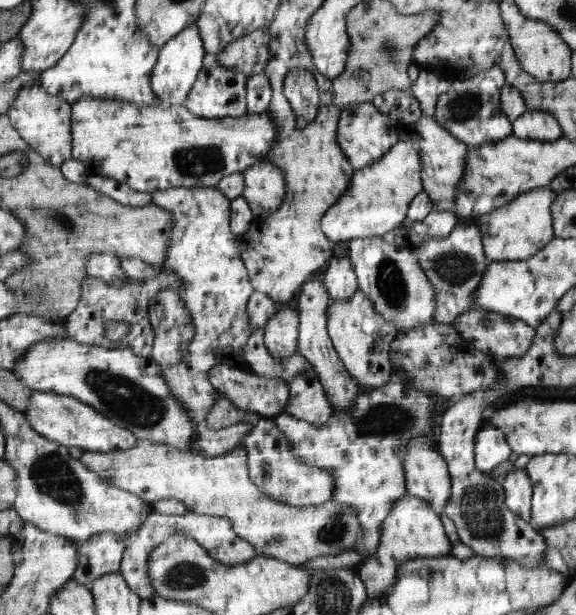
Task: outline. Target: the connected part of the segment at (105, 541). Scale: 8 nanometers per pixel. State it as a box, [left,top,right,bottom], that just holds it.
[73,532,129,589]

